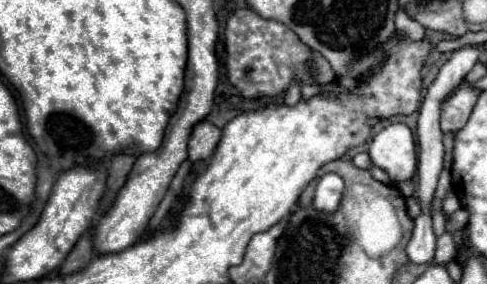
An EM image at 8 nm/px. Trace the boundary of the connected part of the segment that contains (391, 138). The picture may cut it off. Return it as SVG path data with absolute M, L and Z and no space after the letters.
M392 123L384 127L372 139L368 155L376 167L388 173L392 185L410 181L416 173L414 137L404 123Z

